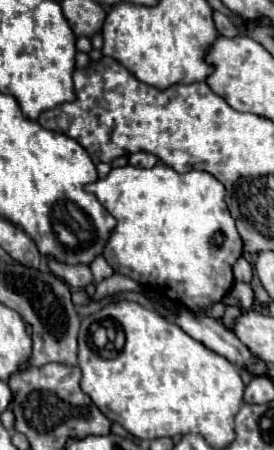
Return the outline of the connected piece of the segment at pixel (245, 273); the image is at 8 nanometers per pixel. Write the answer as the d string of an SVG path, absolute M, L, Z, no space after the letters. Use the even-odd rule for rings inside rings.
M244 257L238 259L238 263L234 265L234 279L236 281L244 281L244 283L252 281L252 267Z

